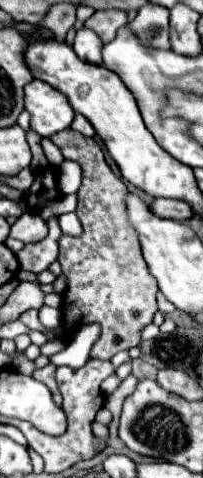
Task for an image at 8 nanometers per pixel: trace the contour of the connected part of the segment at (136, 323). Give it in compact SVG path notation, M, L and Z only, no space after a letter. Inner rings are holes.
M73 129L59 131L51 137L51 141L61 149L65 159L77 161L83 169L83 183L77 191L77 217L83 225L83 235L79 239L59 239L57 259L69 281L65 289L63 329L57 333L47 333L41 327L35 309L21 313L19 321L23 321L29 329L43 331L49 339L67 339L75 325L97 321L101 323L103 333L93 345L91 357L111 359L115 353L139 345L139 331L149 325L153 315L157 313L157 281L153 279L153 275L149 275L149 267L141 255L137 231L129 227L129 219L125 215L125 195L129 195L127 185L107 165L101 145L93 137L85 137Z

